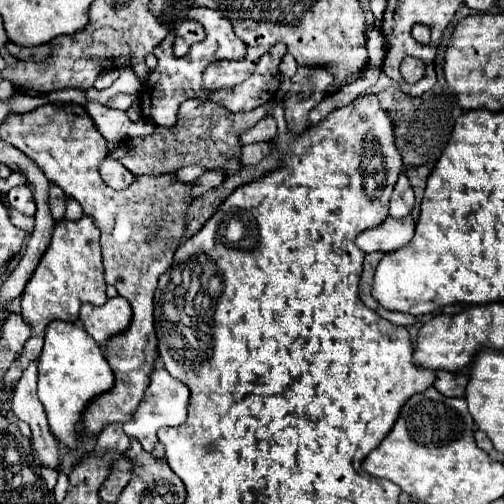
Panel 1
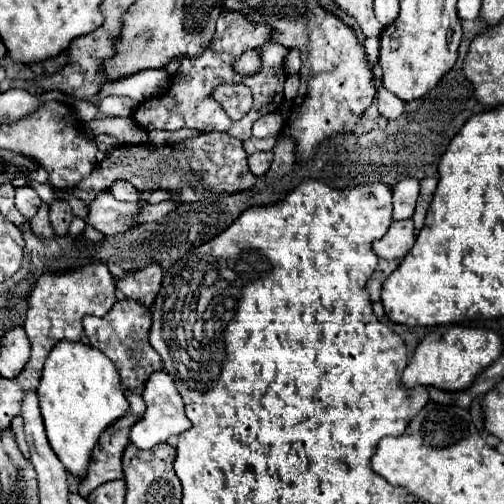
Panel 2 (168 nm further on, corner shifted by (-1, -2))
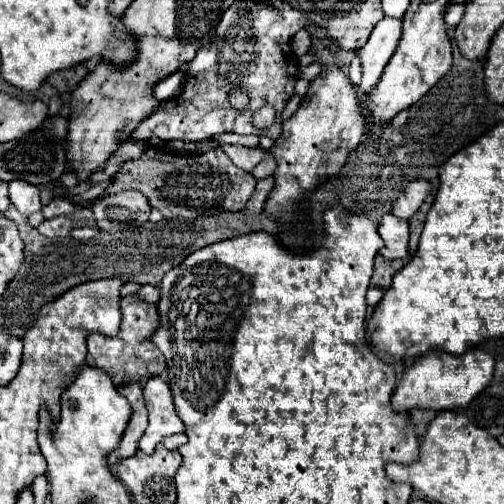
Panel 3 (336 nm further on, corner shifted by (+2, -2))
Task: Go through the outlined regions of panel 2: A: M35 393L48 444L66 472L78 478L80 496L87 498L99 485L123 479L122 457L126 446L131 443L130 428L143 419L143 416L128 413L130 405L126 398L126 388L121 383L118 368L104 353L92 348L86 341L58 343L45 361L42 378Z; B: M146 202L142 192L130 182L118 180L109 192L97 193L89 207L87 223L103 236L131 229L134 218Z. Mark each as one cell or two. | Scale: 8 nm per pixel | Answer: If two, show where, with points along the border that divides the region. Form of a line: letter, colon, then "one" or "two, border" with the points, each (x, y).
A: two, border (128, 413), (118, 418), (99, 437), (91, 450), (87, 470), (81, 480)
B: two, border (108, 192), (117, 200), (128, 203), (135, 203), (142, 198)

